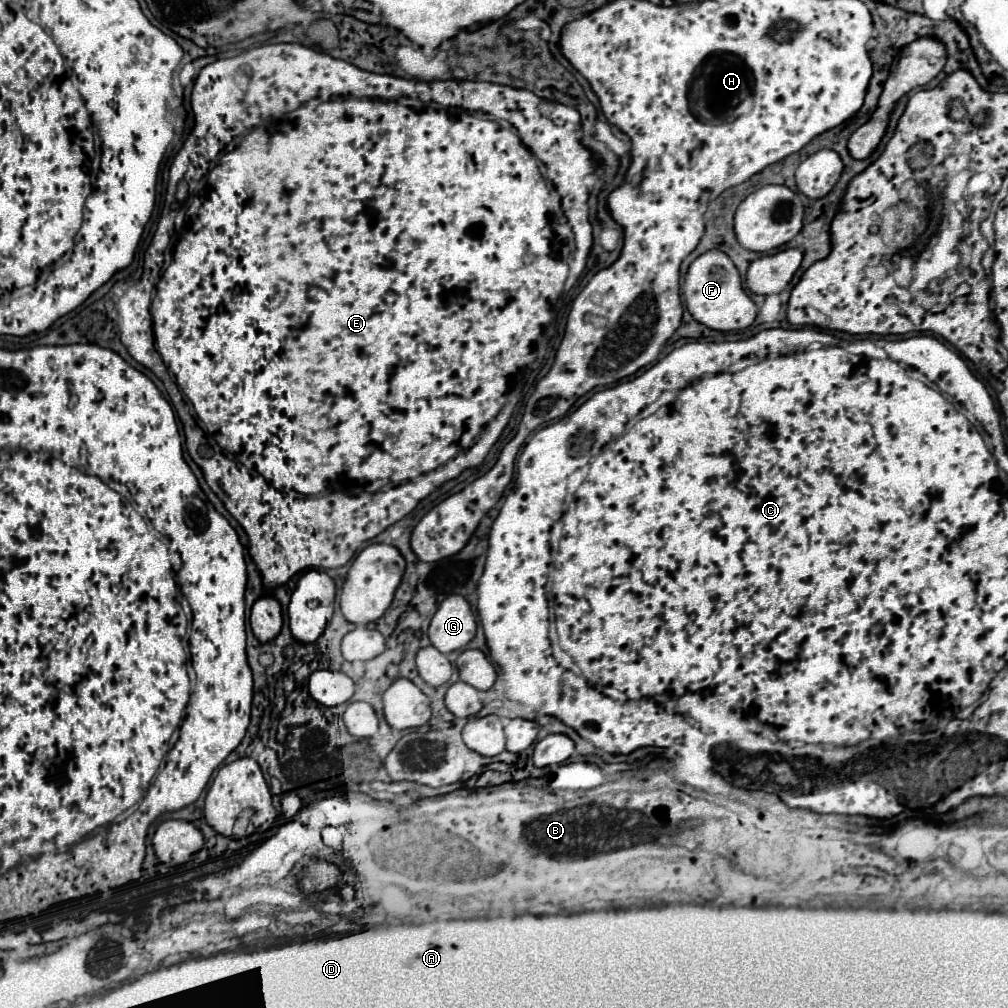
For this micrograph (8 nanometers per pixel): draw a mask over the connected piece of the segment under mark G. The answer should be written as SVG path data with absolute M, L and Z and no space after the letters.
M449 595L437 609L429 625L429 639L441 653L463 649L477 631L475 615L461 595Z

